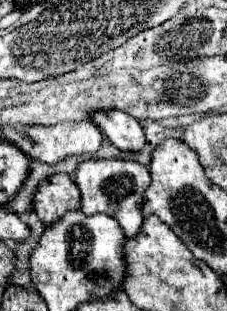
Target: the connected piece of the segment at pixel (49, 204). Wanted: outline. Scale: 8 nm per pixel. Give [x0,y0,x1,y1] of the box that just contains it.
[34,174,78,224]

